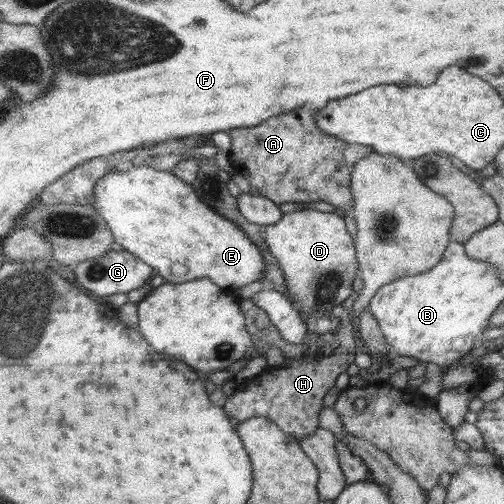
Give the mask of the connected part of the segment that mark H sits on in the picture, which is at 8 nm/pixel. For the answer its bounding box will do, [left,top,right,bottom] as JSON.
[224,304,356,440]

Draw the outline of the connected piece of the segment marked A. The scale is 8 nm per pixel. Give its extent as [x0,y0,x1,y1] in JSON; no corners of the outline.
[227,108,373,214]

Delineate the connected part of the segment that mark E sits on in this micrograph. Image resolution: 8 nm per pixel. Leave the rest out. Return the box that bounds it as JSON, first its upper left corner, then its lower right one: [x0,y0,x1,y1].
[94,166,264,291]

